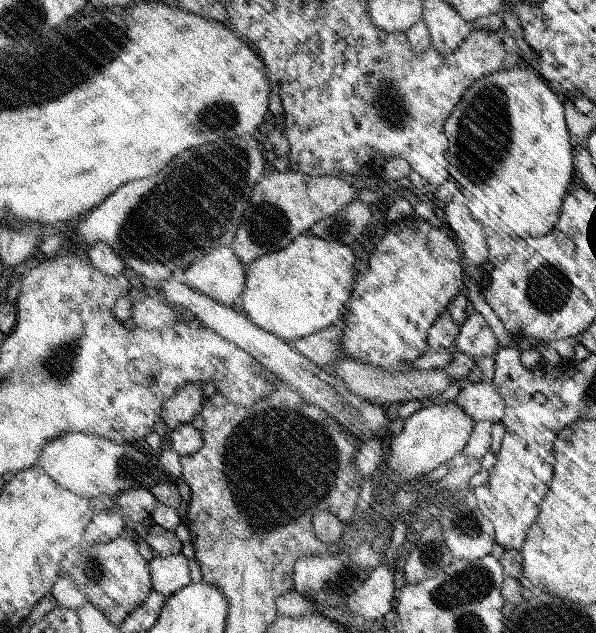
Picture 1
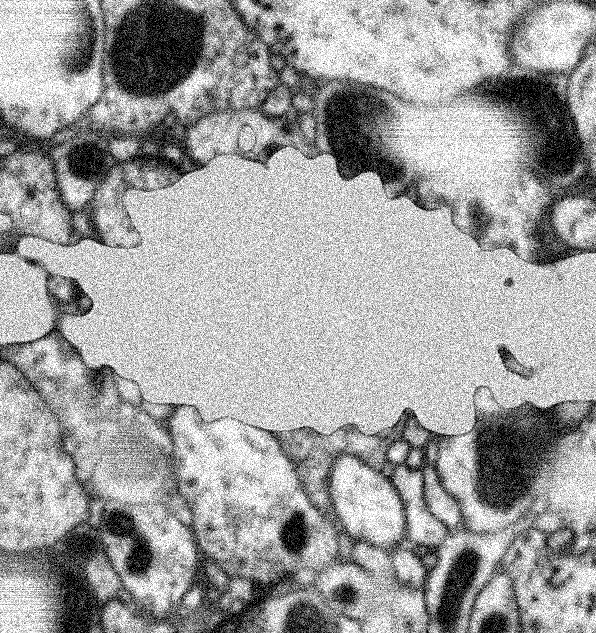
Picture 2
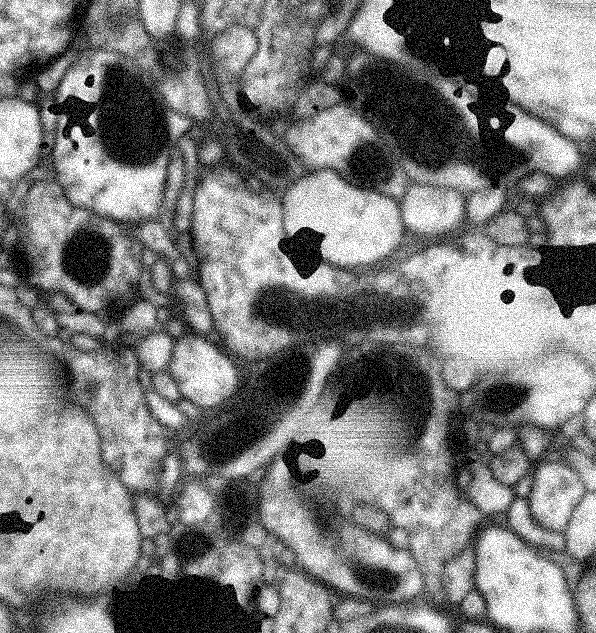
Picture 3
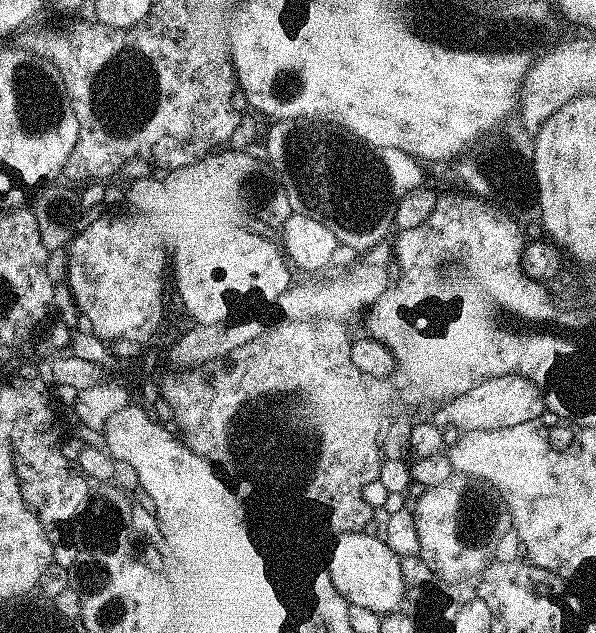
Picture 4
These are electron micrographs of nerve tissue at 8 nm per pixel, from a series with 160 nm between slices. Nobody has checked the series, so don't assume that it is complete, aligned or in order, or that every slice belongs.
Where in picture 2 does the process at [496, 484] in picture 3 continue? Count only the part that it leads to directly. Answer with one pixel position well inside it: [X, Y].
[441, 506]

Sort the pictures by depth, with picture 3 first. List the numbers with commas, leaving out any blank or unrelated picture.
3, 1, 4, 2

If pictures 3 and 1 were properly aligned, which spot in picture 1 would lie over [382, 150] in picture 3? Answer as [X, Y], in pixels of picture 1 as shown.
[242, 218]

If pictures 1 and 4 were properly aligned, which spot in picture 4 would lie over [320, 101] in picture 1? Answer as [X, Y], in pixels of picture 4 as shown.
[200, 85]

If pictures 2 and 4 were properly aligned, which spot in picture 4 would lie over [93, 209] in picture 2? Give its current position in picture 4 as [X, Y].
[58, 256]

